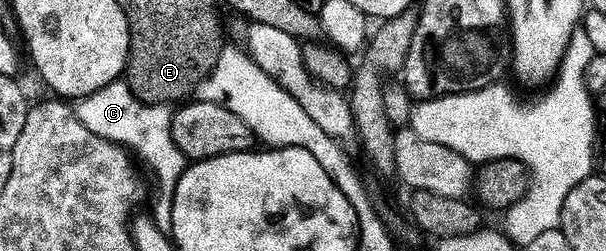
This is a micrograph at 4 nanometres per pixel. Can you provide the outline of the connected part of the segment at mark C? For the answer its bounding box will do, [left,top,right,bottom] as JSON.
[75,80,189,235]

